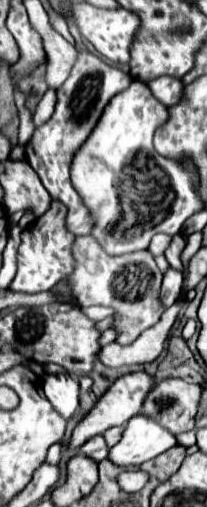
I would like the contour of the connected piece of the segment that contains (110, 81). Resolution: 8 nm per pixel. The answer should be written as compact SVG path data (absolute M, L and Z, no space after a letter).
M78 52L78 60L72 66L70 76L58 88L58 104L56 104L52 118L34 132L34 136L25 146L26 160L38 174L42 186L48 190L48 194L54 200L60 200L68 208L66 226L76 236L92 234L94 216L86 208L86 204L82 202L82 198L78 196L78 192L74 190L74 186L70 182L72 158L80 150L82 142L86 142L88 136L92 134L92 130L96 128L96 124L102 116L102 110L106 108L110 98L116 96L118 92L122 92L130 82L132 82L130 74L126 74L114 66L108 66L104 60L100 60L98 56L94 56L90 52Z

